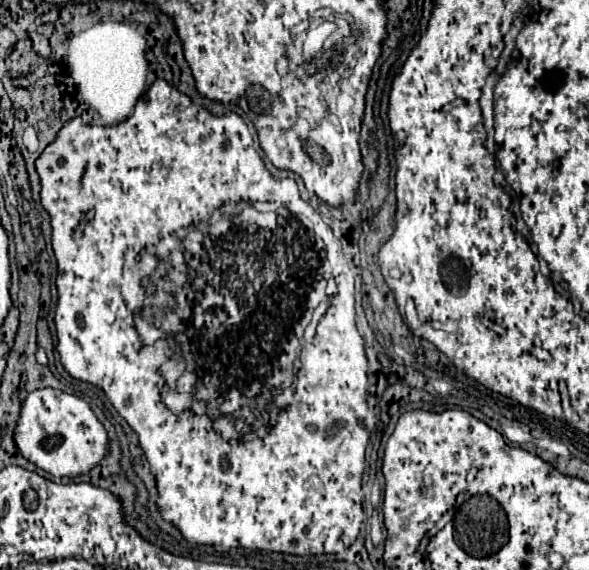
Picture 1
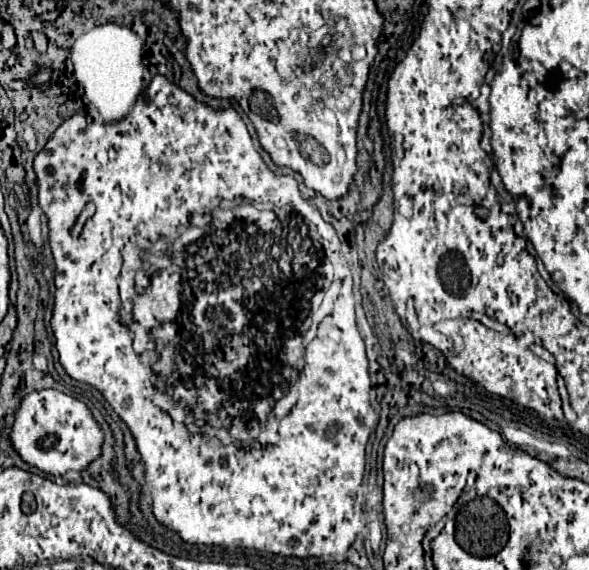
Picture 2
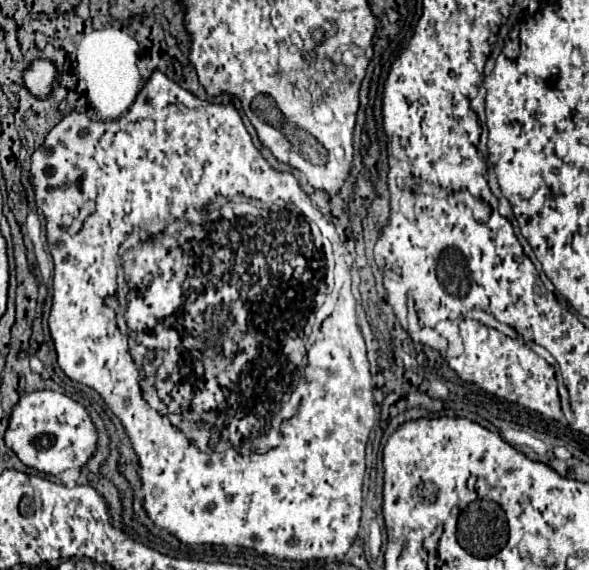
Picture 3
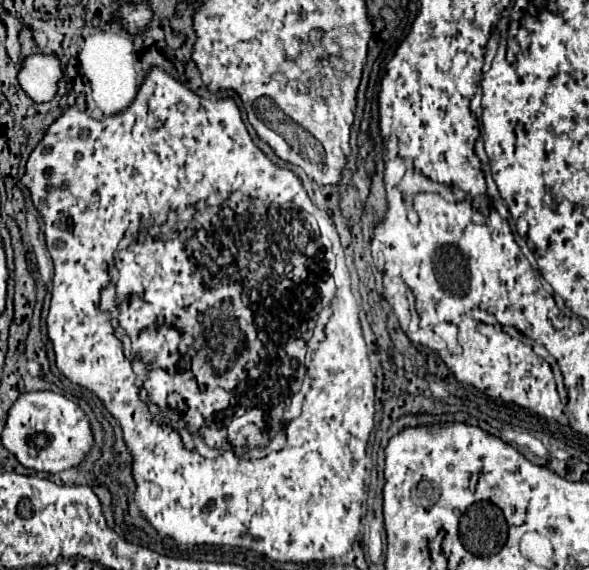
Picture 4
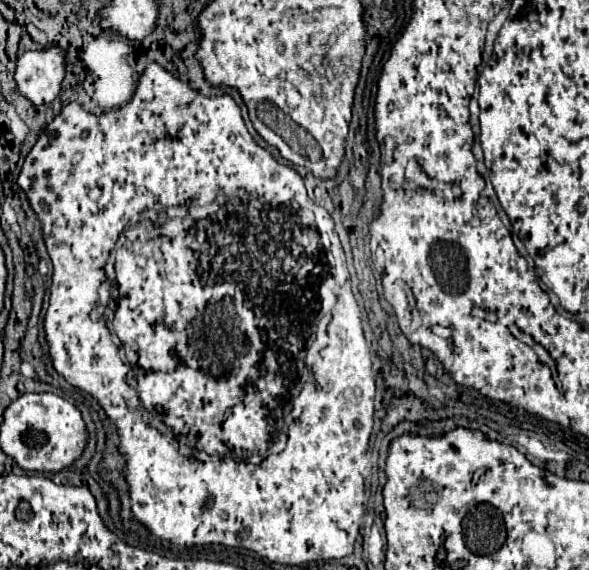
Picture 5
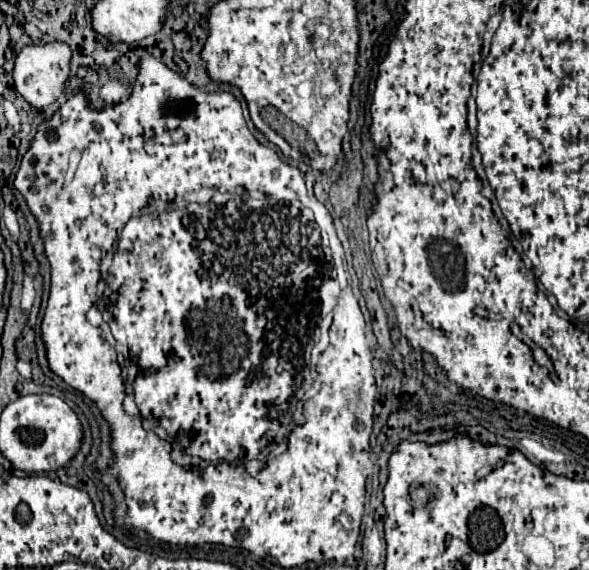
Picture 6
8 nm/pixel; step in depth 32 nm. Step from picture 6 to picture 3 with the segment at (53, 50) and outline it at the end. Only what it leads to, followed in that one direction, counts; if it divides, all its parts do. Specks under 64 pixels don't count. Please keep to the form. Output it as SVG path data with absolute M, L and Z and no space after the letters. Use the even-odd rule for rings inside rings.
M34 60L30 68L24 72L24 86L38 98L46 98L52 90L52 80L56 76L56 68L48 60Z

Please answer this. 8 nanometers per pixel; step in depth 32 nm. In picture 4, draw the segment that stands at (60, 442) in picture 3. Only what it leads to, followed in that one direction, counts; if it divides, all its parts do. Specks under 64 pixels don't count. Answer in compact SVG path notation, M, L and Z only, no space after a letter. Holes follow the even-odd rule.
M26 392L8 412L2 444L18 458L22 466L58 474L62 470L76 468L86 460L94 444L94 434L86 412L66 396L56 392Z

